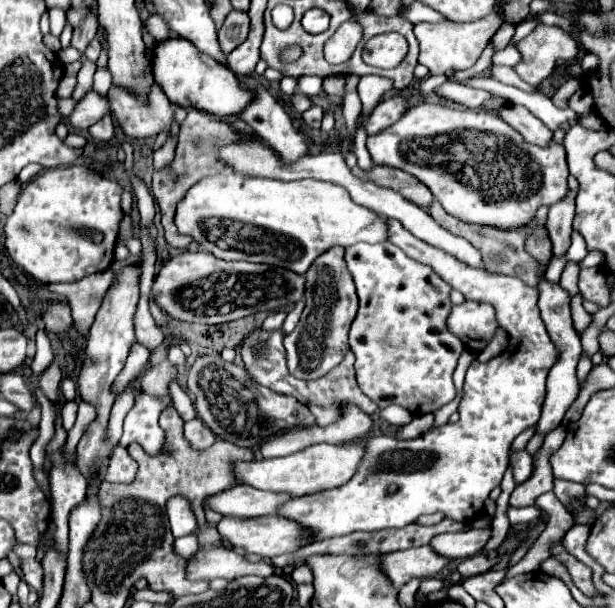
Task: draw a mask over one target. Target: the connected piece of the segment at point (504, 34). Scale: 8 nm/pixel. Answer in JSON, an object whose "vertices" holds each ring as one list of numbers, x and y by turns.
{"vertices":[[504,22,496,34,492,37,491,42,494,44,495,51,504,49,510,42,515,33,515,25,513,23]]}

